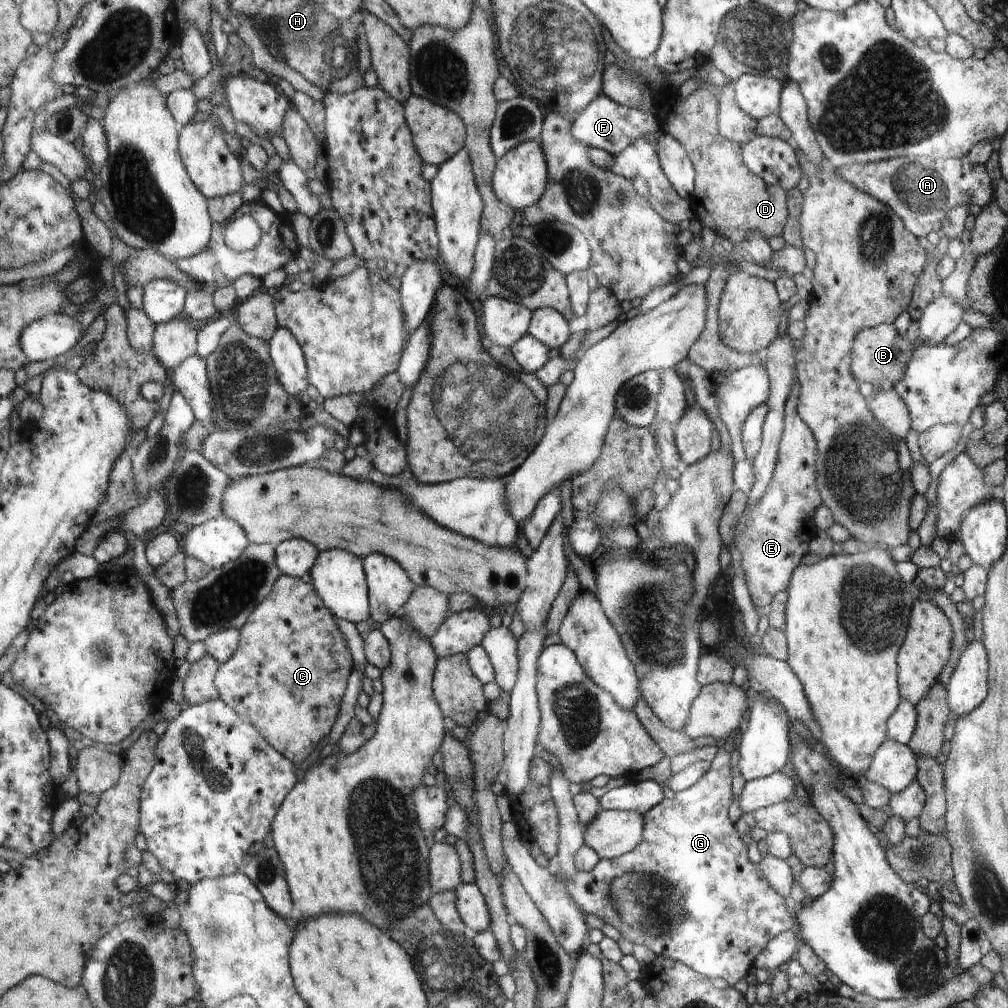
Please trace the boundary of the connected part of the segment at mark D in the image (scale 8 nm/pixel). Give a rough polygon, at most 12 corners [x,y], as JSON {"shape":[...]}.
{"shape":[[698,87],[688,114],[661,120],[694,165],[688,200],[717,234],[775,243],[787,192],[746,168],[719,133],[719,100]]}

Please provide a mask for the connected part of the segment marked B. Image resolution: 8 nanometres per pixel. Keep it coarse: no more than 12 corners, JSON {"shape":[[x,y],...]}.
{"shape":[[893,324],[856,334],[849,354],[861,383],[904,378],[913,343]]}

